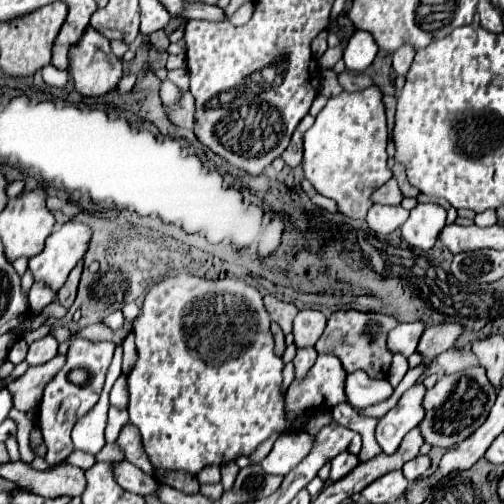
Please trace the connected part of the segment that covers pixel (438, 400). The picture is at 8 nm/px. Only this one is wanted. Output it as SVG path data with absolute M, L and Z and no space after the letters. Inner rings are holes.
M468 367L460 373L450 373L438 379L438 383L426 391L424 409L426 417L418 425L424 441L436 447L454 447L462 443L468 435L472 435L488 417L492 405L496 401L496 387L488 381L484 367Z

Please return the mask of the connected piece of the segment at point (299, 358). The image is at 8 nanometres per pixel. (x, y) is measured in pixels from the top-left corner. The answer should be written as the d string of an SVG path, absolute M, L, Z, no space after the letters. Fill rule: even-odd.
M304 347L304 349L298 349L296 357L294 357L294 365L296 365L296 377L304 377L308 373L308 369L314 365L318 353L314 347Z

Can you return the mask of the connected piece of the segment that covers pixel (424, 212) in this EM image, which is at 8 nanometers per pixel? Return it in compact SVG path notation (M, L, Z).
M418 203L412 211L406 223L400 227L402 237L408 241L408 245L418 247L422 251L428 251L442 227L446 225L446 209L438 203Z

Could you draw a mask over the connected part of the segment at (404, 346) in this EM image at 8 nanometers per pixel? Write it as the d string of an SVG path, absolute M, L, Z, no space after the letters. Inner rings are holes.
M416 319L410 323L400 323L388 335L390 351L394 351L394 353L400 351L406 357L410 357L416 351L416 345L420 341L420 333L424 333L424 329L426 329L426 323L422 319Z

